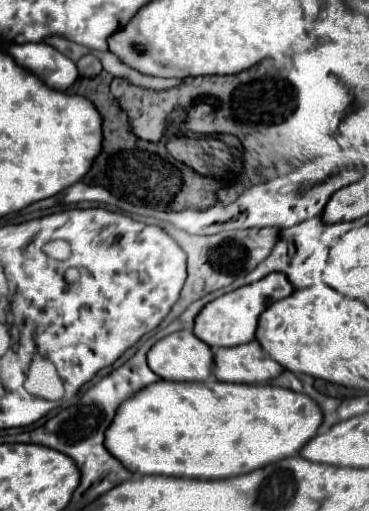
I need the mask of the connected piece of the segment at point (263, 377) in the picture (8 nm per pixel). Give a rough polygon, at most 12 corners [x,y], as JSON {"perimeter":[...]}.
{"perimeter":[[256,340],[214,348],[214,376],[260,384],[282,370]]}

